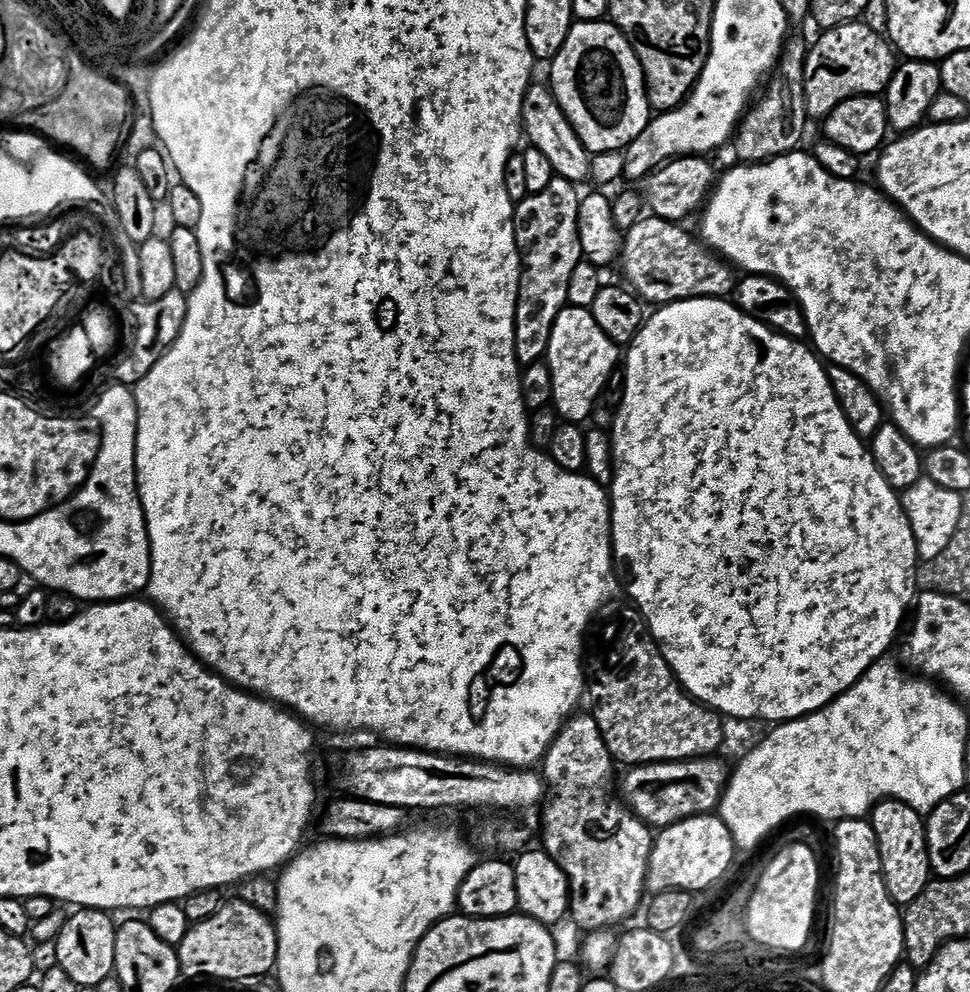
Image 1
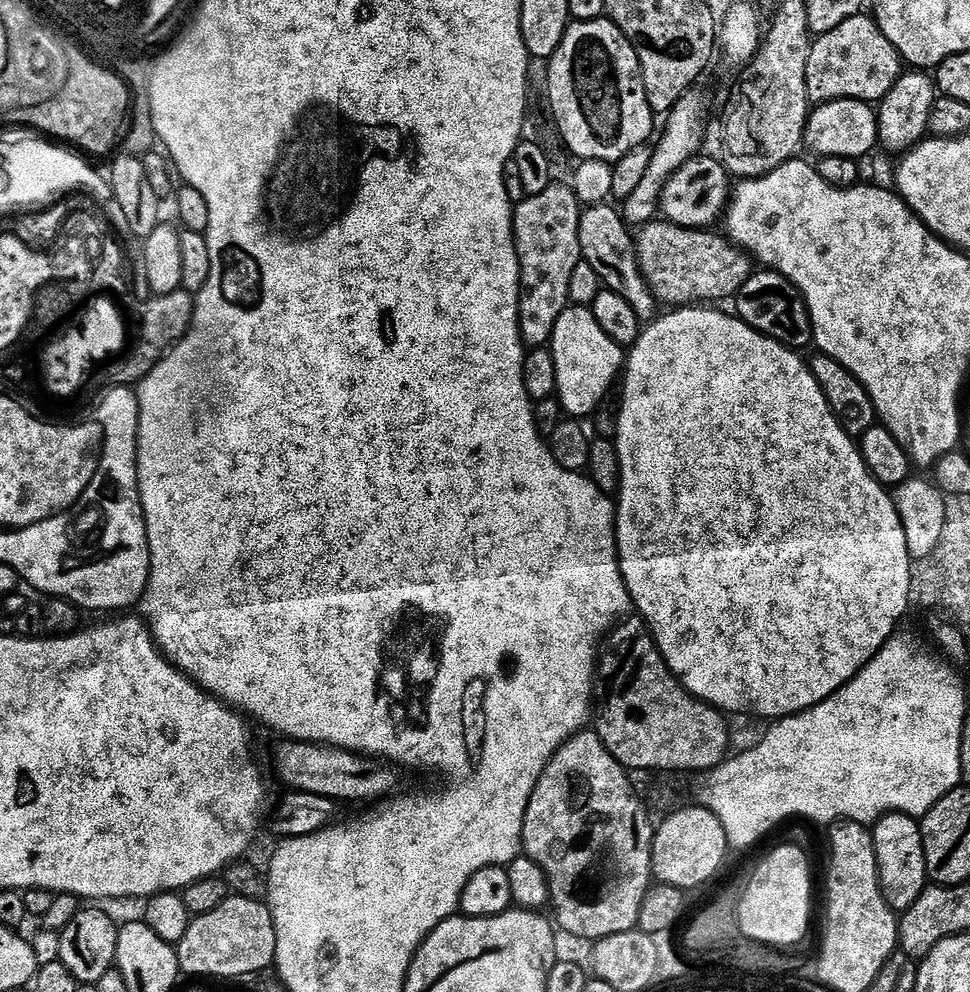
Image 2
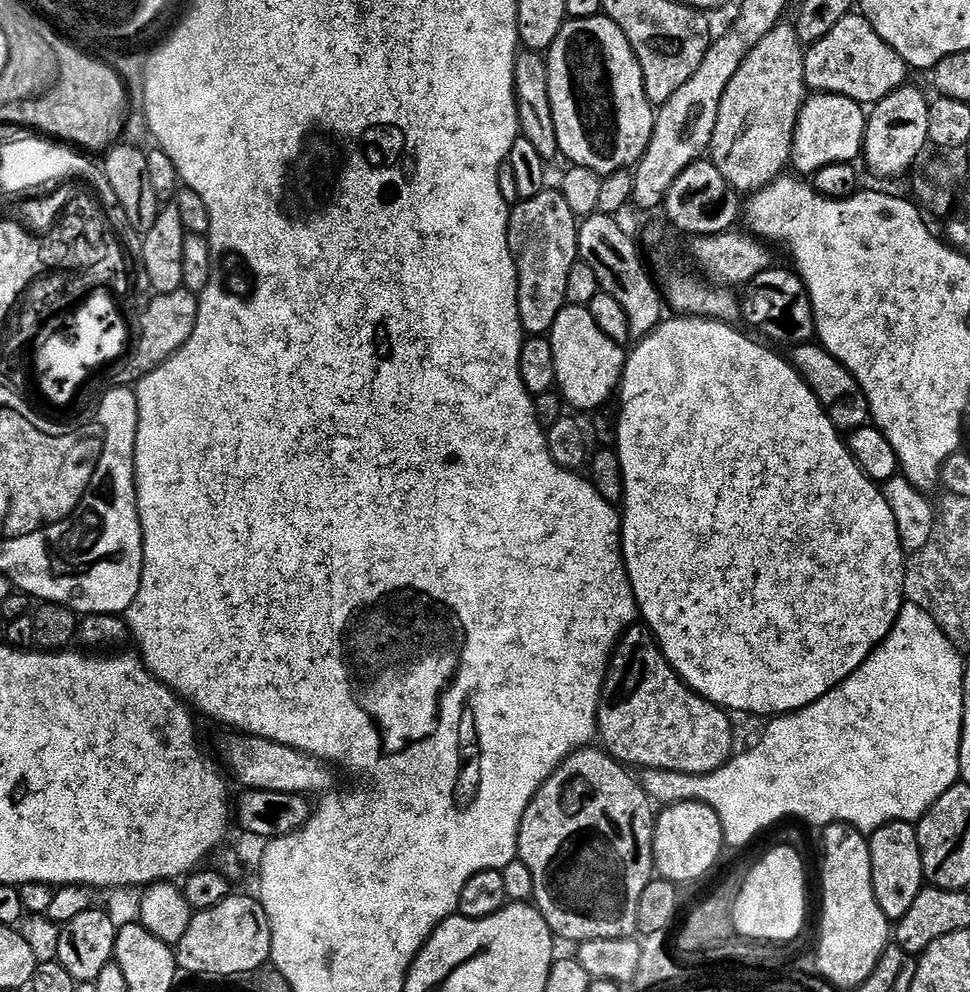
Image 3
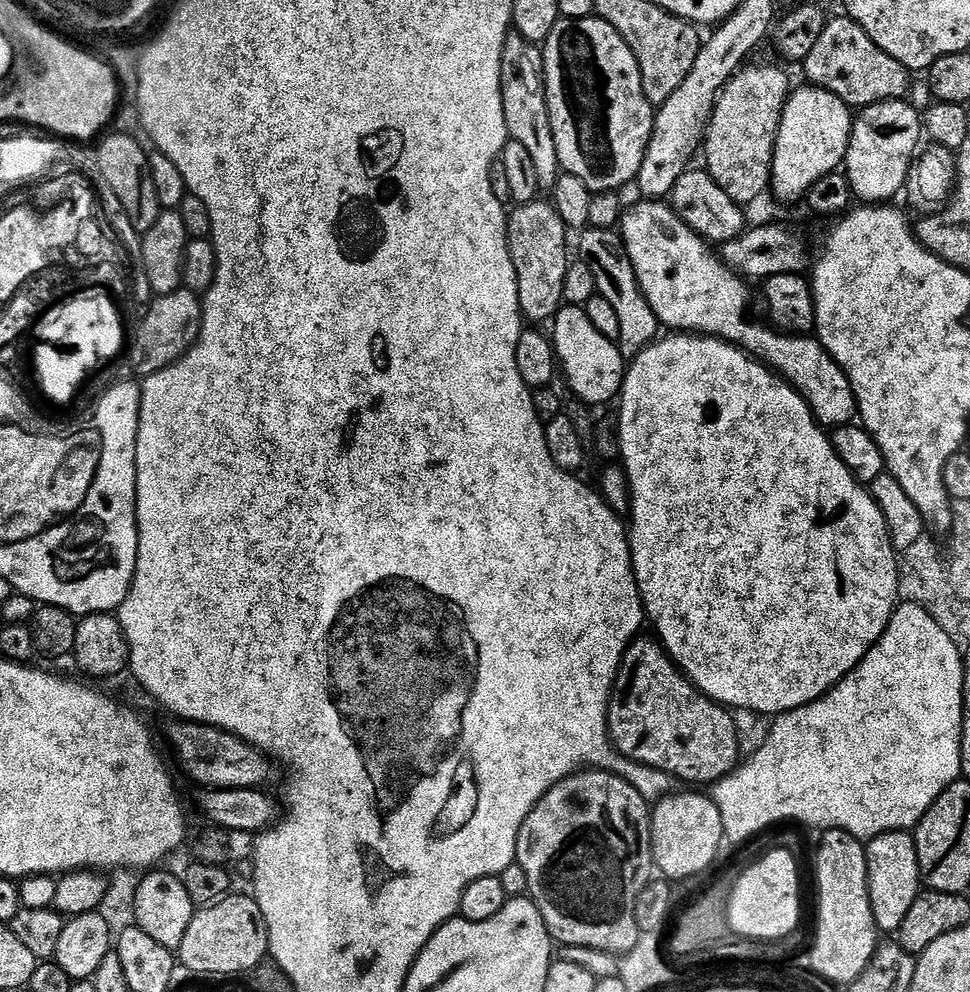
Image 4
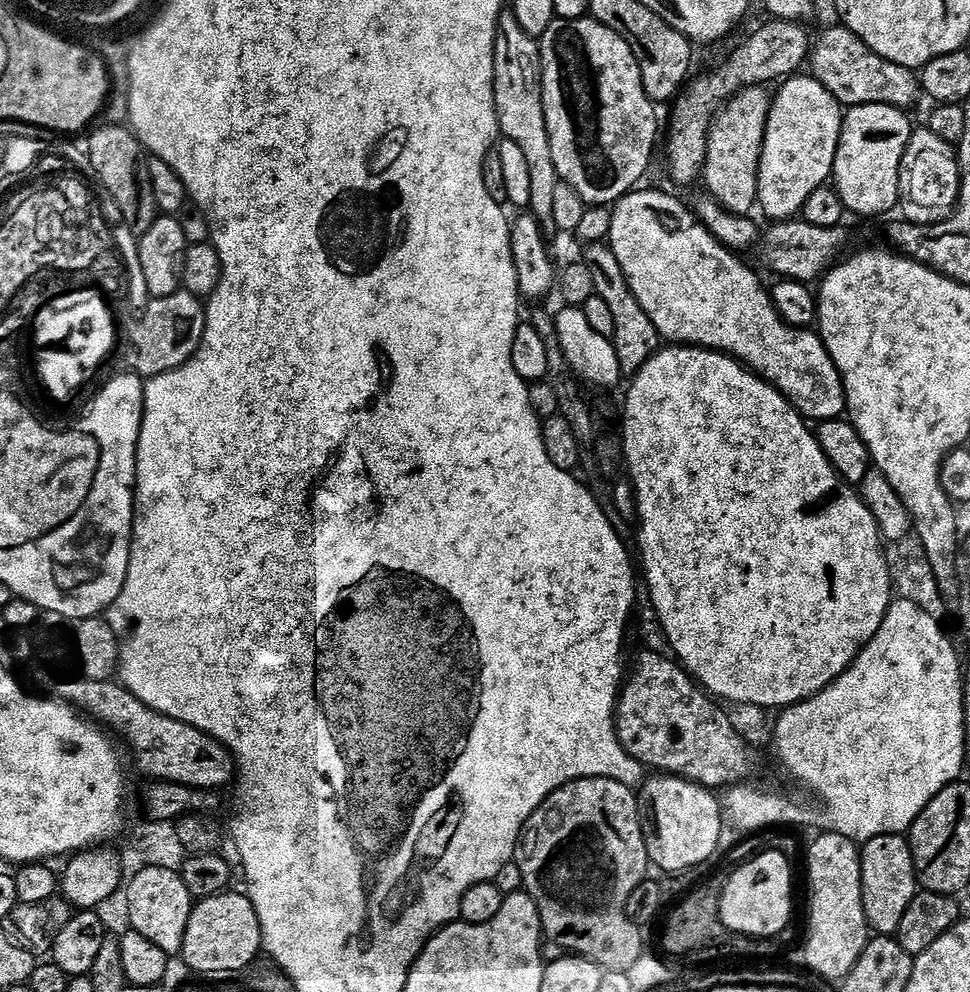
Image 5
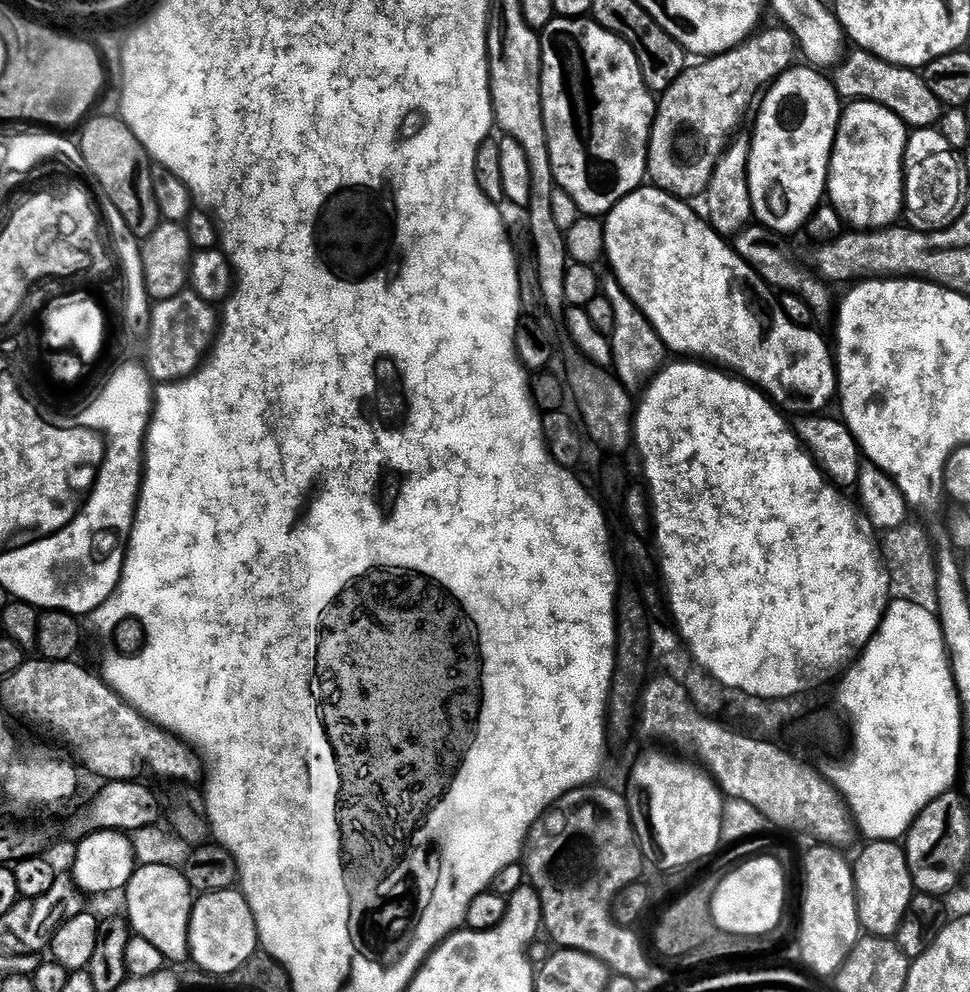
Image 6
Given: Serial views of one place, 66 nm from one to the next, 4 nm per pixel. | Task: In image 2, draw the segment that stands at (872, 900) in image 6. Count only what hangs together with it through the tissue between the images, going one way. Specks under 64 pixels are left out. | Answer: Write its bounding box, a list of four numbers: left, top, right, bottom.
[871,812,930,914]

